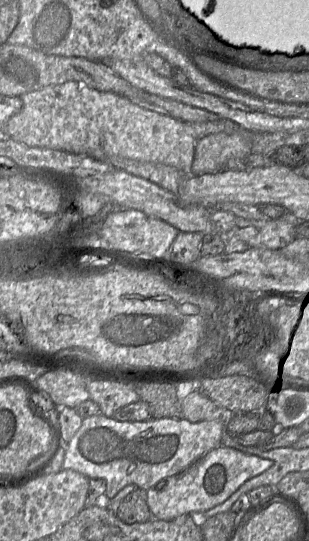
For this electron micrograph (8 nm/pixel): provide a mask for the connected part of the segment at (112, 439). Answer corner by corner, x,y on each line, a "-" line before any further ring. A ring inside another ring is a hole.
103,414
94,415
83,419
79,430
66,444
63,468
75,470
89,479
105,480
106,491
103,500
110,500
127,485
134,484
147,491
165,479
187,470
200,458
219,446
222,436
223,417
196,423
183,418
151,418
147,421
127,422
118,421

